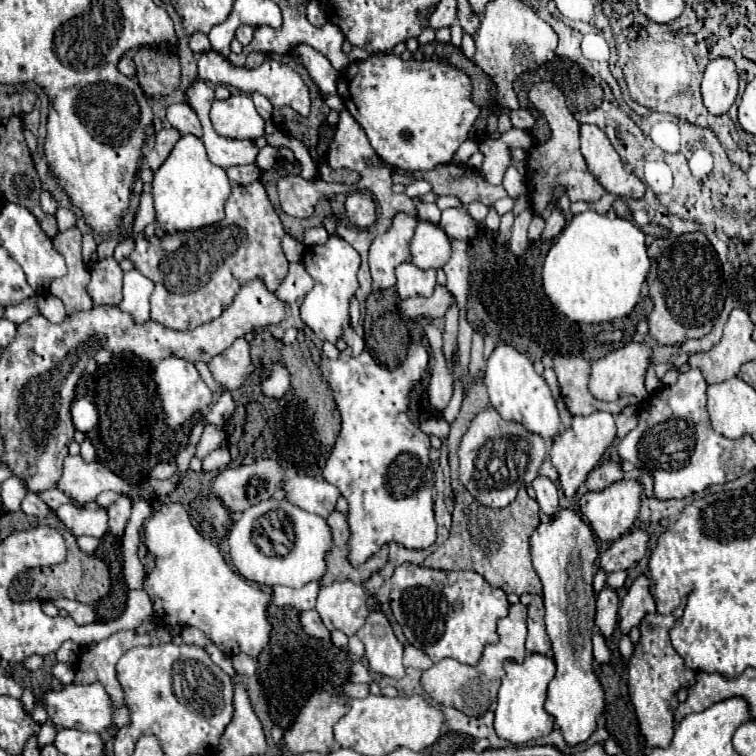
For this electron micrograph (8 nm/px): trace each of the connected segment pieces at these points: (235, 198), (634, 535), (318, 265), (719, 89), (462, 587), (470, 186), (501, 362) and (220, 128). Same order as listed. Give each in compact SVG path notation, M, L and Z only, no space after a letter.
M254 181L250 185L232 187L232 193L226 201L226 217L210 227L138 239L134 251L130 253L130 261L144 277L148 277L154 283L154 293L150 295L152 321L176 331L196 329L198 325L210 323L216 317L220 317L222 311L232 303L238 289L256 277L262 277L268 289L276 291L288 273L288 259L284 257L280 247L284 233L284 225L276 209L272 207L262 181Z
M644 527L632 529L630 533L616 539L602 555L600 555L600 567L608 573L630 569L648 553L648 541L650 531Z
M332 235L328 239L328 243L318 245L318 247L308 247L304 251L304 259L302 259L304 267L308 269L308 273L314 279L314 287L312 291L304 297L304 303L300 307L302 313L302 321L324 341L336 343L342 337L344 327L350 325L350 299L354 297L356 289L358 289L358 267L360 267L360 255L358 251L346 243L342 237Z
M728 57L712 59L704 71L702 79L702 97L710 113L722 115L730 109L738 97L738 69L736 63Z
M404 563L390 579L390 607L408 643L422 649L432 661L452 657L476 665L484 647L498 641L496 621L508 615L510 603L502 589L486 583L476 571L440 571Z
M440 165L432 171L410 171L410 175L432 183L432 191L438 195L456 195L464 205L474 201L492 205L506 197L502 185L490 185L466 165Z
M506 343L496 345L496 349L492 351L492 355L486 361L484 383L488 387L490 405L496 407L500 411L500 415L504 415L504 419L516 419L518 423L528 427L528 431L538 433L548 441L560 431L562 423L560 423L556 403L552 399L552 393L550 393L544 377L538 375L534 371L532 361L524 353L514 349L512 345L506 345Z
M234 91L228 99L214 101L210 119L218 135L230 139L258 139L264 135L264 119L258 115L250 95Z

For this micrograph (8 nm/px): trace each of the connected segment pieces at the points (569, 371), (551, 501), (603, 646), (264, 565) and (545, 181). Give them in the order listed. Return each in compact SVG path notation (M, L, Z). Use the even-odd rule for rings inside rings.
M554 357L554 371L558 375L562 399L572 415L590 415L594 411L620 413L624 407L634 405L634 397L620 397L618 401L600 401L588 391L590 363L582 357Z
M536 477L532 481L532 487L536 491L536 501L540 505L540 511L544 515L554 515L558 511L558 489L548 477Z
M596 631L592 641L594 641L594 661L596 661L598 665L608 663L608 661L610 661L610 647L608 647L608 643L606 643L606 637Z
M268 499L264 503L258 503L254 507L250 507L248 511L242 513L242 517L232 525L230 535L228 535L228 543L230 543L230 557L238 569L240 575L244 575L248 581L256 581L258 585L288 585L288 587L302 587L308 581L320 581L326 573L326 555L332 549L332 529L326 523L326 519L322 519L320 515L308 513L296 505L292 505L290 501L274 501ZM272 509L282 509L288 513L288 517L292 519L294 531L296 531L296 541L294 541L294 549L286 555L286 557L266 557L258 545L252 541L252 527L254 521L258 517L262 517L264 513L272 511Z
M542 81L530 89L528 97L530 97L530 103L546 117L546 121L552 129L550 141L534 147L530 151L530 159L528 159L528 181L532 185L536 185L534 187L536 193L532 195L534 213L540 213L546 207L546 203L550 201L552 189L556 185L566 187L566 195L570 201L598 201L606 193L606 189L590 173L588 163L580 153L580 123L574 119L572 111L568 109L568 105L564 101L564 93L554 83Z

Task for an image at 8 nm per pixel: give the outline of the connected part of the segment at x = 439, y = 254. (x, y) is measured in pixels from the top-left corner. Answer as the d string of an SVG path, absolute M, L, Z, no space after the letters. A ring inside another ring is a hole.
M420 221L410 245L410 261L420 269L440 269L450 257L450 237L434 223Z

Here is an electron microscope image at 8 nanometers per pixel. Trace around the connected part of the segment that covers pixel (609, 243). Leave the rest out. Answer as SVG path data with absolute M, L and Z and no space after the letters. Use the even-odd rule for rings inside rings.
M588 209L574 215L550 247L544 259L542 287L570 321L606 323L626 317L636 307L648 269L644 233L624 217Z

